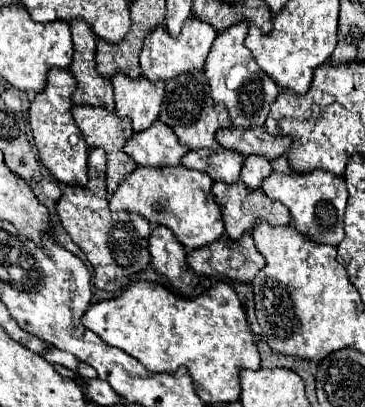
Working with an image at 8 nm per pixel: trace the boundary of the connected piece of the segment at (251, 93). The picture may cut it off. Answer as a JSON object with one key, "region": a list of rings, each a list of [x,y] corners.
{"region":[[[239,21],[231,25],[227,31],[217,33],[217,39],[211,47],[211,53],[205,61],[205,75],[211,85],[211,97],[215,103],[225,103],[229,109],[231,123],[235,127],[263,127],[269,115],[269,107],[279,93],[277,83],[257,67],[251,51],[243,45],[247,35],[247,21]]]}

